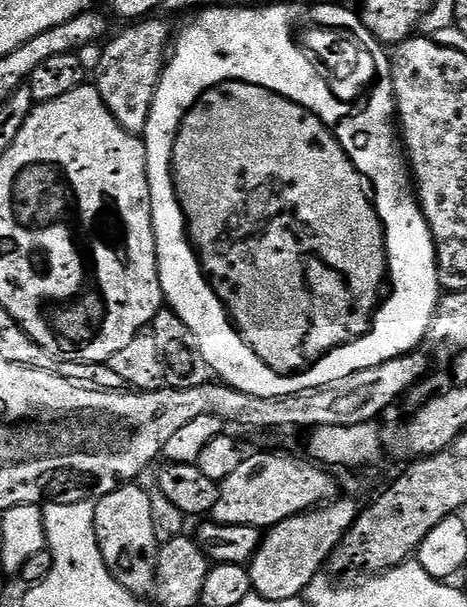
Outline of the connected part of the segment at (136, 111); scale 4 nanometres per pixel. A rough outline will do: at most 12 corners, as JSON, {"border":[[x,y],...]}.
{"border":[[142,18],[104,45],[95,87],[144,133],[167,63],[165,20]]}

